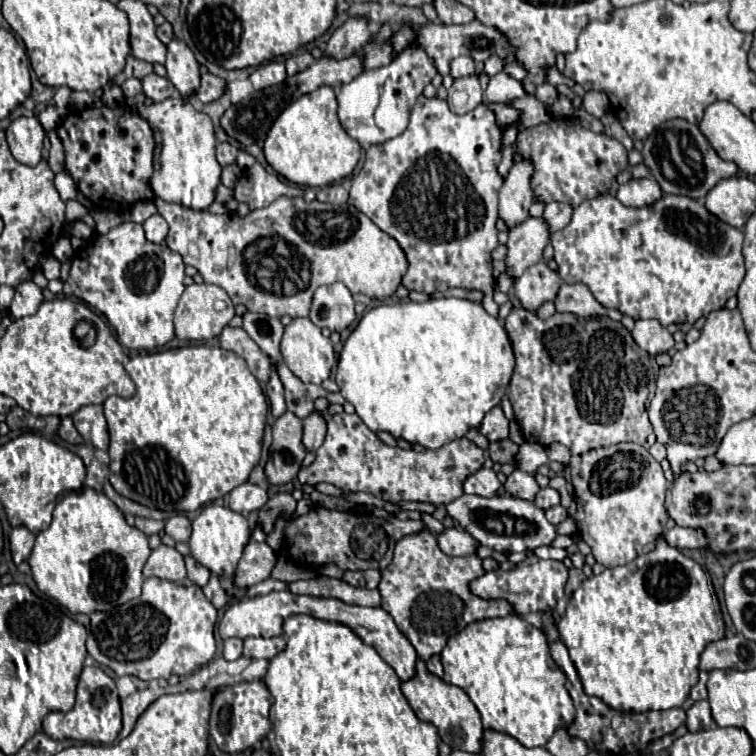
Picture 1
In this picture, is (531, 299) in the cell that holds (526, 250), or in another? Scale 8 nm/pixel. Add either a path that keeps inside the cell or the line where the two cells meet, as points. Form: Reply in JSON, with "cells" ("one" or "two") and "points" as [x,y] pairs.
{"cells":"two","points":[[515,281],[528,268],[530,268],[530,266],[534,266],[534,264],[543,261]]}

